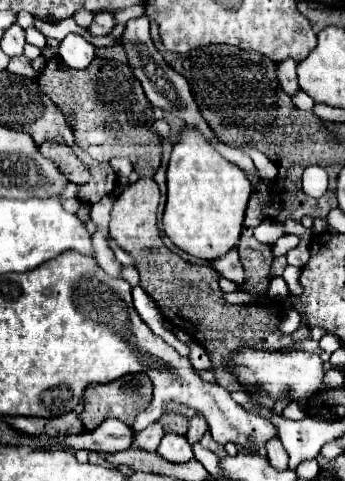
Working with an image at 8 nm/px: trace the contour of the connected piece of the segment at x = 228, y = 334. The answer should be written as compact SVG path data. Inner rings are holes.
M140 178L138 182L126 186L114 202L110 218L110 234L122 250L126 250L136 258L140 272L140 286L156 300L166 320L174 324L174 328L186 330L194 342L206 348L216 366L214 374L218 378L218 384L224 386L228 392L238 390L240 384L230 372L226 372L222 360L228 360L228 356L240 346L250 346L268 352L284 350L292 342L300 342L306 336L310 336L310 330L302 326L292 336L284 336L278 332L278 324L286 314L286 308L280 298L274 298L272 306L270 302L264 304L256 302L250 306L228 304L224 300L224 292L218 286L220 274L216 270L212 270L210 266L184 262L178 254L174 254L164 246L156 220L158 200L160 200L160 190L152 178Z

